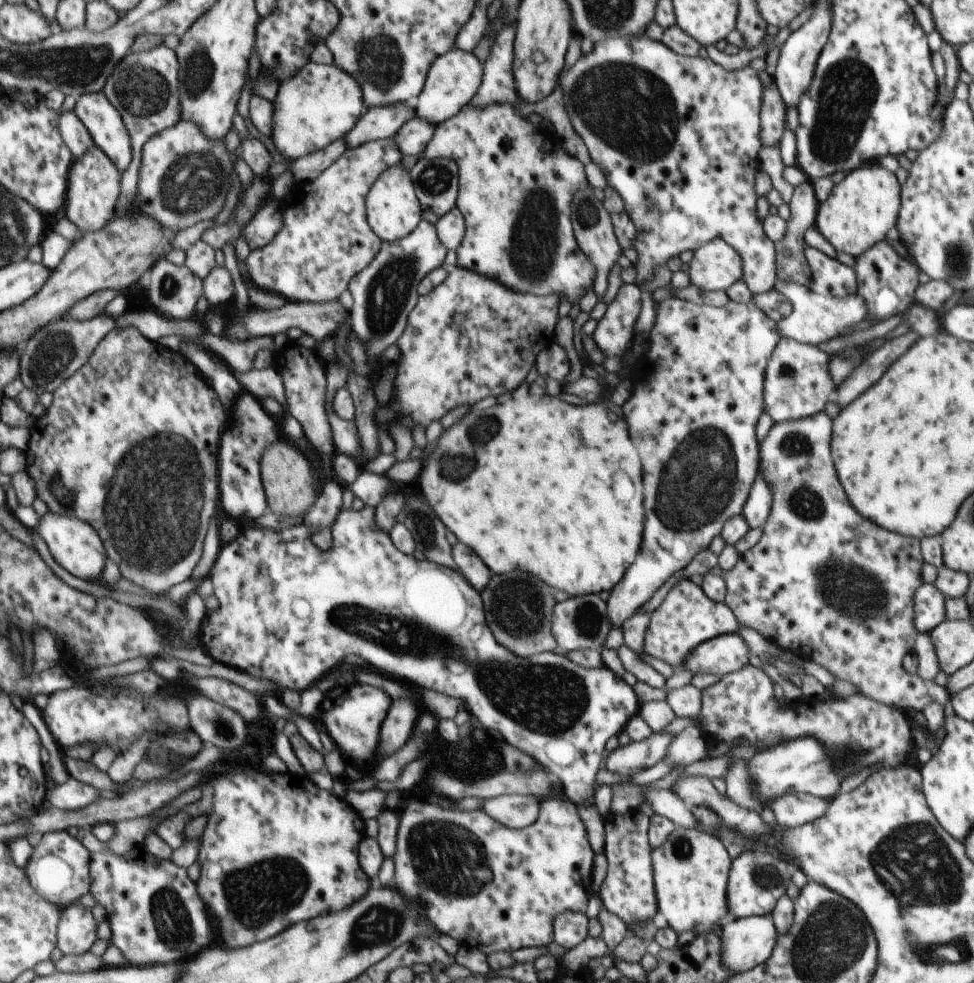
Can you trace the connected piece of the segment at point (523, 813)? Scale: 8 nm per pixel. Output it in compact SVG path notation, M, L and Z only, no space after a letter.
M509 794L486 799L481 810L484 810L486 814L490 815L490 818L494 818L496 822L500 822L504 826L511 829L523 829L536 822L539 815L539 802L532 795Z

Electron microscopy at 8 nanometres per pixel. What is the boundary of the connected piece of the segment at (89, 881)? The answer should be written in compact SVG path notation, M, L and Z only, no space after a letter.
M54 831L44 835L42 842L35 846L34 856L26 868L30 882L44 898L57 903L64 910L79 902L93 889L93 853L72 836L69 831Z

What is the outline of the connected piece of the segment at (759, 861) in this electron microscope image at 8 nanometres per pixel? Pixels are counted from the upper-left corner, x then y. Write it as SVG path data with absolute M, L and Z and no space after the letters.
M744 849L733 860L729 873L729 912L734 918L744 918L756 915L770 915L777 906L777 902L784 897L788 886L792 884L794 867L782 858L765 851Z

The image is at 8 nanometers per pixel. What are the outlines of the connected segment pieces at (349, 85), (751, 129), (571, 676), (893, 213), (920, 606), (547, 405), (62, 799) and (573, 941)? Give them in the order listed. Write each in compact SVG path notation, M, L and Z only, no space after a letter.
M310 62L294 78L284 80L275 106L274 139L286 161L297 161L324 150L352 133L366 111L364 91L357 78L341 66Z
M647 35L630 36L630 38L608 38L608 40L598 42L593 45L590 54L581 54L576 60L576 64L566 68L562 74L562 92L564 92L564 108L568 112L568 118L574 127L574 130L584 140L588 147L590 156L594 164L599 166L606 174L608 187L612 187L624 202L624 211L634 222L636 226L636 242L634 248L638 252L638 262L634 266L636 270L636 285L641 285L644 280L654 277L654 270L658 266L664 266L670 258L680 256L682 252L688 250L694 252L714 241L717 238L725 239L734 250L744 259L744 277L742 280L748 286L752 294L762 294L774 288L777 284L777 260L774 242L766 238L762 232L762 224L758 222L756 216L756 192L754 192L754 176L758 166L750 166L752 162L758 160L760 152L761 137L761 105L764 104L764 88L760 79L758 79L757 70L749 65L742 70L726 70L719 64L716 64L710 57L701 58L687 57L680 55L677 51L670 50L665 43L657 39L651 39Z
M365 506L359 511L353 508L342 511L332 532L333 547L324 552L314 542L313 530L310 530L310 526L306 526L305 522L302 525L283 530L254 524L245 527L242 536L222 550L220 560L216 562L214 572L212 572L216 596L220 598L222 608L208 618L205 616L206 624L202 624L200 628L200 642L209 656L226 665L230 664L239 671L249 673L255 678L273 680L281 687L281 690L290 689L302 693L317 684L318 680L326 678L330 670L341 668L346 656L358 655L366 660L365 664L372 664L380 672L386 672L386 674L392 674L392 676L398 676L404 680L412 680L412 683L420 686L422 690L430 689L434 692L448 694L460 702L466 700L471 715L476 716L478 722L486 730L496 734L498 740L508 742L510 746L516 746L518 750L522 750L524 754L534 758L540 766L554 775L563 785L563 794L566 798L578 806L592 806L592 802L595 802L594 780L606 759L604 746L610 736L618 736L618 732L624 730L624 724L628 724L628 720L632 720L632 714L638 712L636 692L624 680L620 680L616 673L612 674L608 668L604 668L604 665L598 666L598 668L584 668L559 651L522 658L507 648L502 648L502 645L496 642L496 635L492 628L488 628L488 624L486 624L488 620L486 620L484 599L481 597L481 593L475 587L470 586L469 581L459 571L438 566L438 563L430 562L429 559L419 561L413 555L407 555L398 550L390 535L378 526L375 507Z
M878 162L867 163L847 173L846 178L838 184L834 183L832 194L818 205L814 228L824 235L837 252L858 258L877 242L884 241L891 228L897 228L900 214L900 184L896 176L882 168Z
M934 584L921 585L917 590L915 604L918 633L930 633L947 620L947 596Z
M528 394L528 396L522 396L522 398L510 398L510 400L506 400L506 402L500 402L500 404L492 406L492 408L482 410L480 414L476 414L476 412L466 413L464 418L460 418L459 421L456 421L452 426L444 429L440 437L432 443L432 452L430 452L430 456L428 456L424 462L424 472L421 472L421 477L415 488L420 492L420 484L422 484L424 494L428 496L430 504L436 508L436 514L438 514L440 520L446 524L446 528L448 528L462 544L474 546L474 550L478 550L478 558L486 558L486 562L490 562L490 570L494 570L496 574L506 574L506 572L512 572L512 570L516 570L516 568L518 568L518 570L530 570L532 574L538 574L538 578L542 578L542 582L546 582L548 586L554 586L554 590L566 592L566 594L570 594L570 596L574 596L574 594L598 594L598 592L602 592L602 590L610 592L610 590L616 586L616 582L624 576L626 568L634 562L634 558L636 558L636 554L638 554L638 550L640 550L642 526L644 526L644 506L642 506L642 482L640 482L640 476L642 476L642 472L640 472L640 458L638 458L638 452L636 452L636 448L632 446L630 436L628 436L628 432L626 432L626 422L624 422L624 420L626 420L625 414L622 408L616 406L613 402L604 402L604 404L610 404L612 410L610 410L608 406L602 406L602 404L570 406L570 404L562 402L562 400L556 398L556 396L542 396L542 398L536 398L536 396Z
M72 778L64 786L57 786L54 790L50 790L49 800L54 807L59 809L67 811L82 810L82 808L88 808L102 798L100 791L96 790L94 786L90 786L90 784L84 784L76 778Z
M582 912L561 914L555 921L554 941L566 950L578 946L588 936L588 917Z

